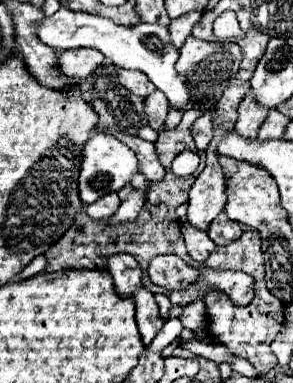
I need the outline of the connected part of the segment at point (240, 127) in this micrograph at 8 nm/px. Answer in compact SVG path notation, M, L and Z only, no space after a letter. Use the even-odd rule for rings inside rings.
M248 93L248 95L242 99L240 107L238 107L238 121L236 121L234 131L236 131L240 137L256 137L266 113L268 113L268 109L256 105L254 99L252 99L252 93Z

